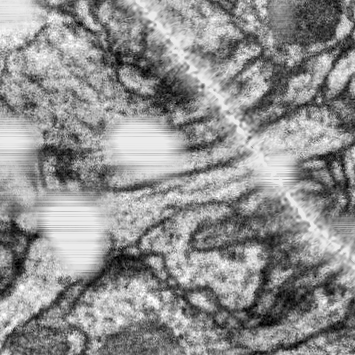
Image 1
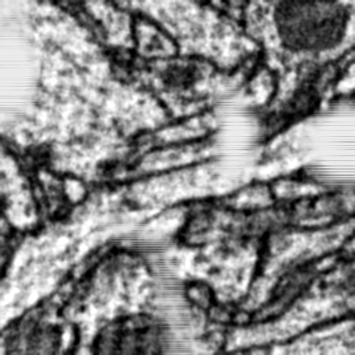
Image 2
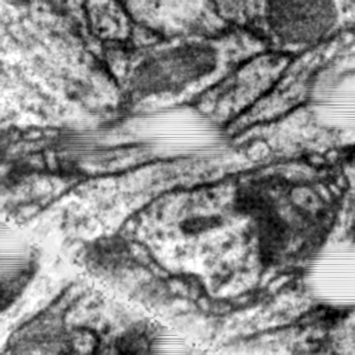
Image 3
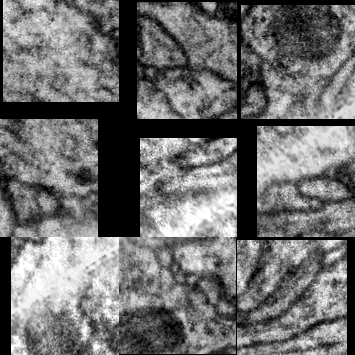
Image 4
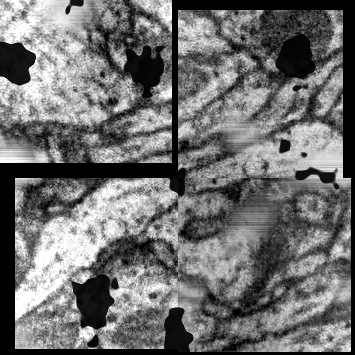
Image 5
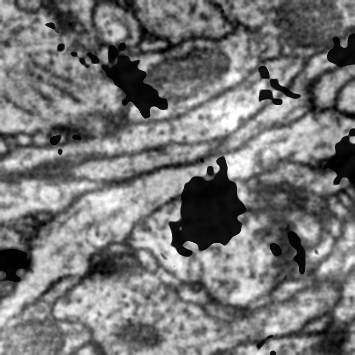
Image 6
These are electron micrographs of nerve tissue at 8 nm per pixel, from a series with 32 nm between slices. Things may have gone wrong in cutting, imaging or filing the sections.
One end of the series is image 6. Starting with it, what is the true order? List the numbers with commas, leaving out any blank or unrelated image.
6, 3, 5, 1, 2, 4

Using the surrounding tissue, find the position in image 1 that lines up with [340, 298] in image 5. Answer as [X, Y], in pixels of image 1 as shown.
[350, 308]

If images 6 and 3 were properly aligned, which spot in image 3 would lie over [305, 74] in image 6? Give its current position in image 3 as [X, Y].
[296, 67]

